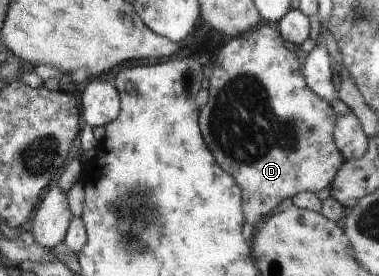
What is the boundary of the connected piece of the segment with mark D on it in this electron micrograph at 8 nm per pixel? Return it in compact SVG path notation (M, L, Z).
M265 24L247 35L228 39L225 44L227 46L212 63L208 102L199 114L199 126L203 142L215 156L217 164L227 174L235 174L235 180L243 186L243 210L247 222L254 225L263 216L269 216L283 200L305 191L317 194L333 184L345 164L334 139L338 115L330 104L311 90L303 74L306 60L284 46L278 28Z

